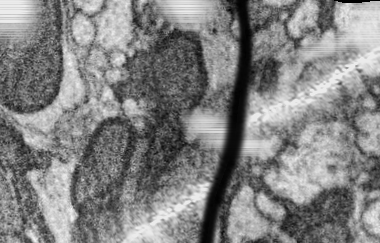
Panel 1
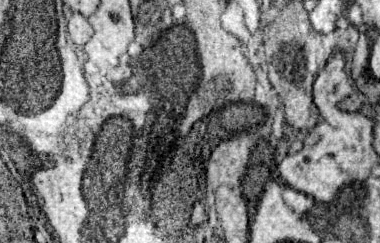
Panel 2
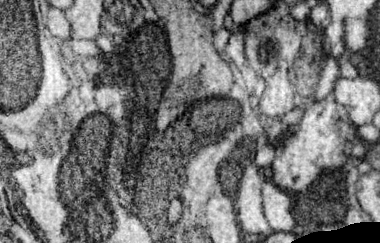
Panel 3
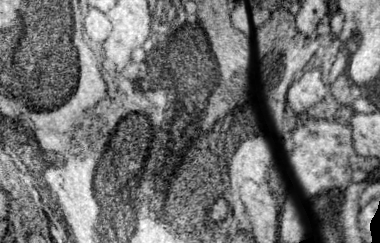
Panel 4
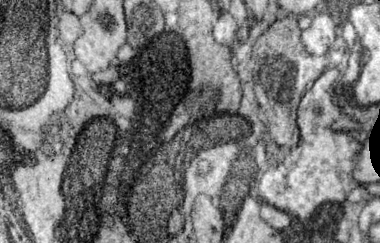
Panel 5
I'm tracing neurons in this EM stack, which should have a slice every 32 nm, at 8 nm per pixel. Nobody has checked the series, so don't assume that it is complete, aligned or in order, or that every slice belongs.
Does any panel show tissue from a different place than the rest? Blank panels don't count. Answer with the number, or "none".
none

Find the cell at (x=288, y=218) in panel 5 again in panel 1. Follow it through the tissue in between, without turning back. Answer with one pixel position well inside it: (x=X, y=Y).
(x=271, y=207)

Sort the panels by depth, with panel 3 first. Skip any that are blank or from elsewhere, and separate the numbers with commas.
3, 1, 4, 2, 5

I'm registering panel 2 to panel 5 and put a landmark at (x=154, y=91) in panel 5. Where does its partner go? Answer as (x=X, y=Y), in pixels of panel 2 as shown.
(x=167, y=84)

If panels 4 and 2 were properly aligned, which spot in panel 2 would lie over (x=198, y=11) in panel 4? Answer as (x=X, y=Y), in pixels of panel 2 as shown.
(x=186, y=14)

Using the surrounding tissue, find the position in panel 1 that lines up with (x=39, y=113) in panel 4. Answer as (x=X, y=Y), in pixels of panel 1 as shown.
(x=20, y=112)

